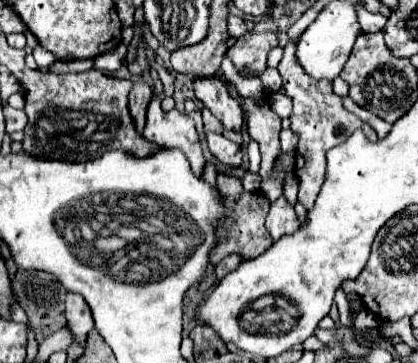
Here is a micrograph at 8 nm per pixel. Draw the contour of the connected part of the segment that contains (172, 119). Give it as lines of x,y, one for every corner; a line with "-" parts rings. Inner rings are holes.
156,97
150,101
146,117
148,121
144,129
144,139
156,143
158,149
180,149
188,157
194,175
202,177
206,161
202,155
198,133
194,129
194,121
176,109
164,113

